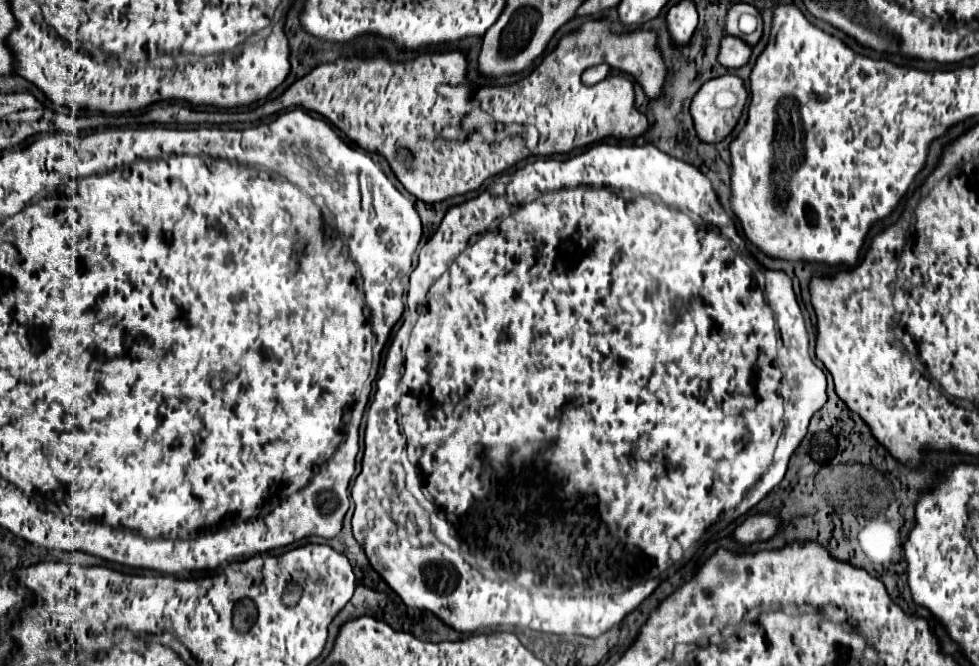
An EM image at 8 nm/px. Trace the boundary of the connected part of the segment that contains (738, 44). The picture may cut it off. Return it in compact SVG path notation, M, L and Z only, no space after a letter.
M726 36L720 44L718 60L720 60L722 66L726 66L730 70L736 70L736 68L742 68L742 66L748 64L750 54L752 54L752 48L742 38Z

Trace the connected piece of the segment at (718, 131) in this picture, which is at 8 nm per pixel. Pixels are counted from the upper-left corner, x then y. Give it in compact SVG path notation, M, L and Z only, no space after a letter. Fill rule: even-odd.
M724 74L720 78L708 80L698 90L698 94L694 96L692 106L690 106L690 114L694 118L694 126L696 126L700 140L712 142L712 144L724 140L738 124L742 110L746 106L746 100L748 100L746 86L744 86L742 78L738 78L736 74ZM720 90L734 92L738 96L738 104L734 108L728 108L728 110L718 108L716 94Z

